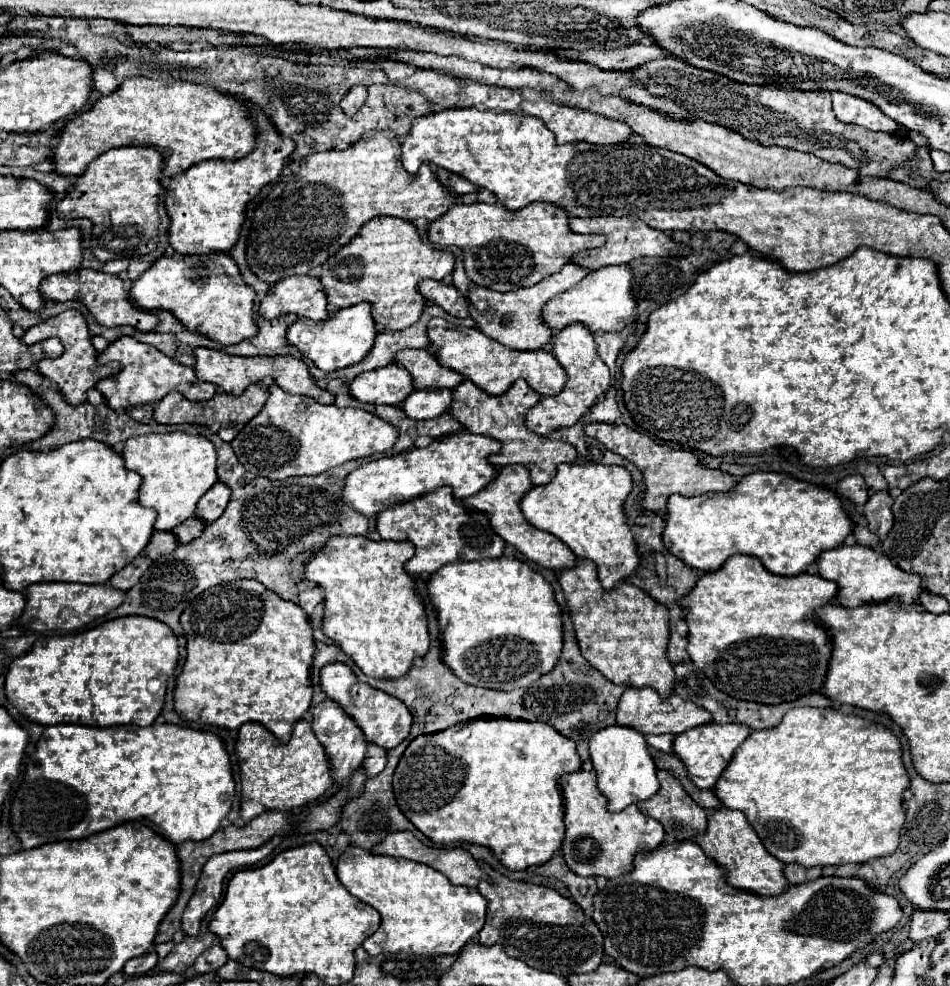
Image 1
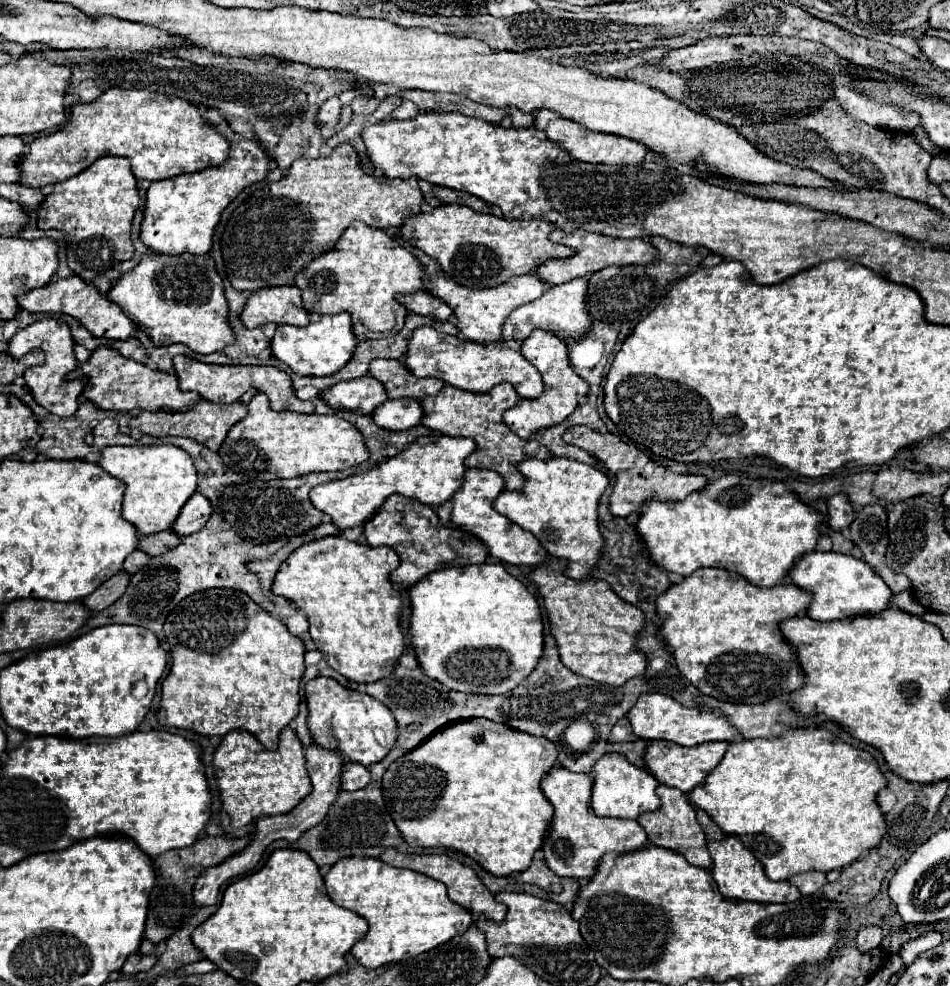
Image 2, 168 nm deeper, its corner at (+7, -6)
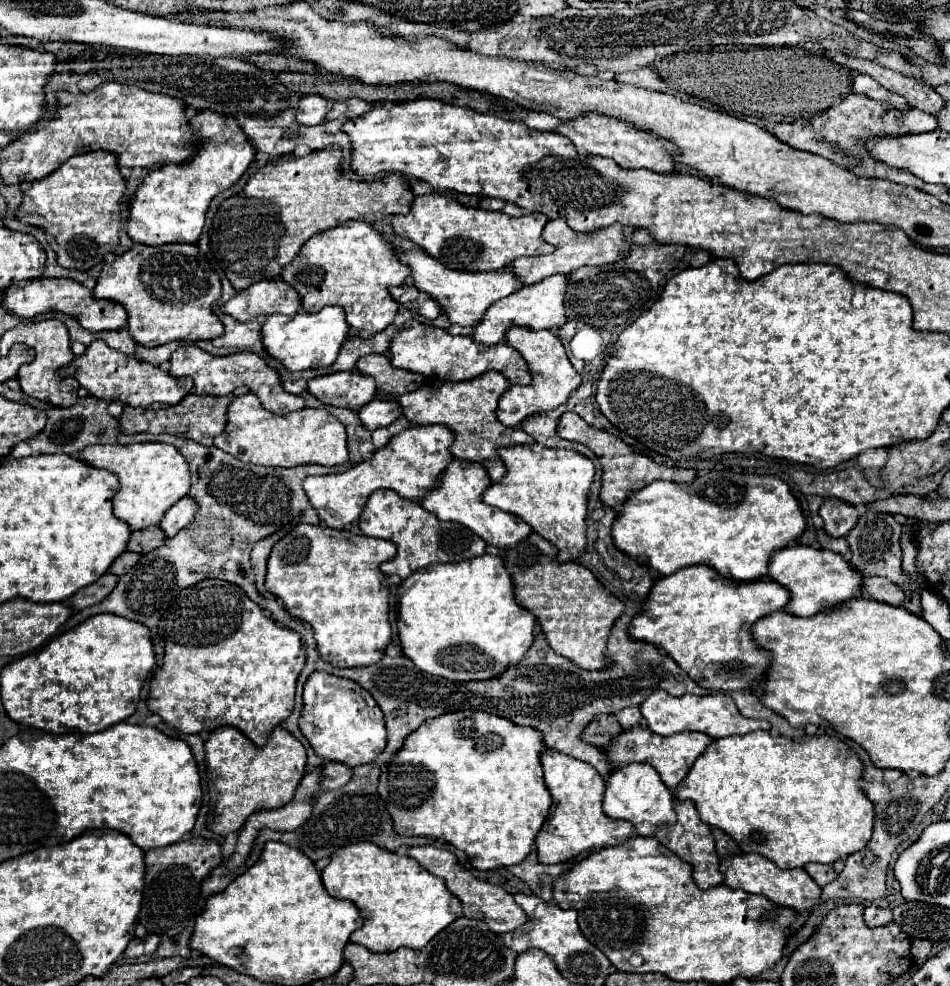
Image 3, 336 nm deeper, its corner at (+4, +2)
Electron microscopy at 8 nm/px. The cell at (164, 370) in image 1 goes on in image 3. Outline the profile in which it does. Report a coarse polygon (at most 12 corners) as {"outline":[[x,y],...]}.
{"outline":[[94,341],[56,371],[96,399],[178,405],[194,391],[156,365]]}

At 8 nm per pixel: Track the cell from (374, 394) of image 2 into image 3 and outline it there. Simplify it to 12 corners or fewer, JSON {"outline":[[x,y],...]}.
{"outline":[[358,371],[308,381],[326,405],[358,411],[374,399],[376,383]]}

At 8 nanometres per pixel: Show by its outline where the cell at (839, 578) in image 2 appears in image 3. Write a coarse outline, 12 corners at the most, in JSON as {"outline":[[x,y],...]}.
{"outline":[[826,549],[774,551],[784,611],[810,617],[858,597],[862,575]]}

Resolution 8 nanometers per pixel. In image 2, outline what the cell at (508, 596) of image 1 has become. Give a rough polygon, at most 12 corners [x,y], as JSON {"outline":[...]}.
{"outline":[[497,563],[411,587],[425,675],[523,683],[543,649],[525,583]]}

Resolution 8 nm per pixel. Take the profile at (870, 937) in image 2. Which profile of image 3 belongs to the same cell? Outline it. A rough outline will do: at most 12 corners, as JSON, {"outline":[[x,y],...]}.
{"outline":[[866,907],[868,927],[882,927],[892,921],[890,907]]}

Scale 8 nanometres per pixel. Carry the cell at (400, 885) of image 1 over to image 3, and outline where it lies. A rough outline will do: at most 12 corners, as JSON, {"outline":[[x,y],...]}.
{"outline":[[369,841],[322,871],[358,907],[350,941],[424,949],[462,915],[442,879]]}

